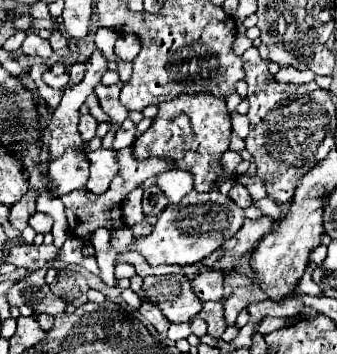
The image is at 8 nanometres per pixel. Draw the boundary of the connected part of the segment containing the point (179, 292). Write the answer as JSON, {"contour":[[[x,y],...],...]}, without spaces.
{"contour":[[[183,275],[145,277],[137,295],[141,301],[157,305],[169,323],[191,321],[203,307],[203,303],[195,299],[191,283]]]}

